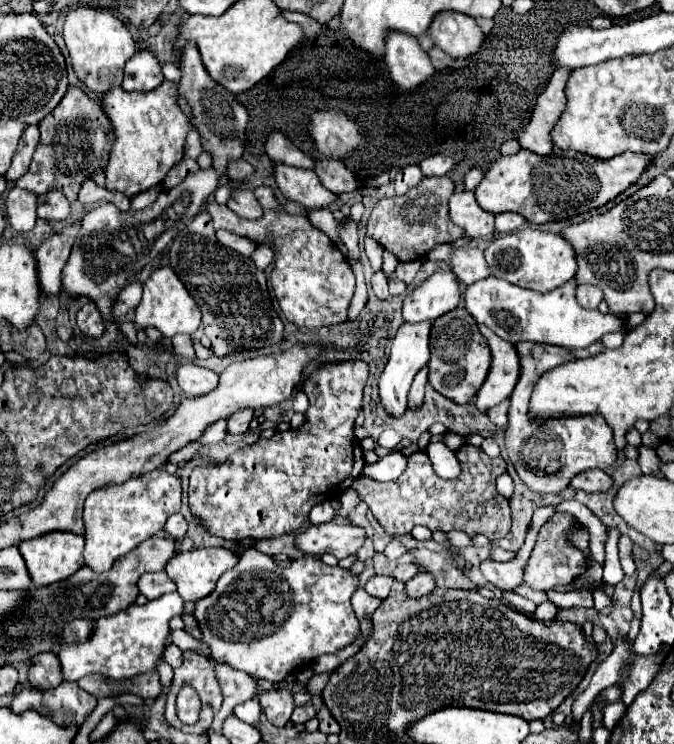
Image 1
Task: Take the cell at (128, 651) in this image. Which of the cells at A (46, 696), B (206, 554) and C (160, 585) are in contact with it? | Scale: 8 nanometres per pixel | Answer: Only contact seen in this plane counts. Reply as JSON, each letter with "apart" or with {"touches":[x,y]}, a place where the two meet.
{"A":{"touches":[70,681]},"B":{"touches":[179,595]},"C":{"touches":[162,595]}}

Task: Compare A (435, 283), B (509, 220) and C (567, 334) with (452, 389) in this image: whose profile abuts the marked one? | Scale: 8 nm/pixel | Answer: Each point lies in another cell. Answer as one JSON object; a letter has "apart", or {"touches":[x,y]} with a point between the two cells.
{"A":{"touches":[445,313]},"B":"apart","C":{"touches":[471,315]}}

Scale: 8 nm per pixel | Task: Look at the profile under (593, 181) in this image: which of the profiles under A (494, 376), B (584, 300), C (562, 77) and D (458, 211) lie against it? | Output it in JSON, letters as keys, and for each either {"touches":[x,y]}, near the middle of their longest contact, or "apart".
{"A":"apart","B":"apart","C":{"touches":[537,153]},"D":{"touches":[480,205]}}

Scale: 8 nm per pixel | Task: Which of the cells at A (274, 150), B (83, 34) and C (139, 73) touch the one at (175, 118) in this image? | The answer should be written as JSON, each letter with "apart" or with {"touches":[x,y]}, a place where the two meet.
{"A":"apart","B":{"touches":[113,88]},"C":{"touches":[143,90]}}

